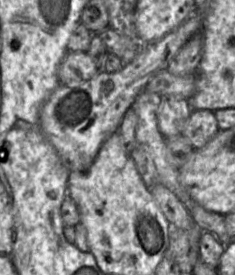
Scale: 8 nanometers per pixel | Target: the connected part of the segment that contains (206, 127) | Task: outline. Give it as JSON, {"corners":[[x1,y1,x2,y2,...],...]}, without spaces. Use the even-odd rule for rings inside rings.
{"corners":[[208,109,192,110,183,129,183,135,195,149,204,147,218,132,215,114]]}

